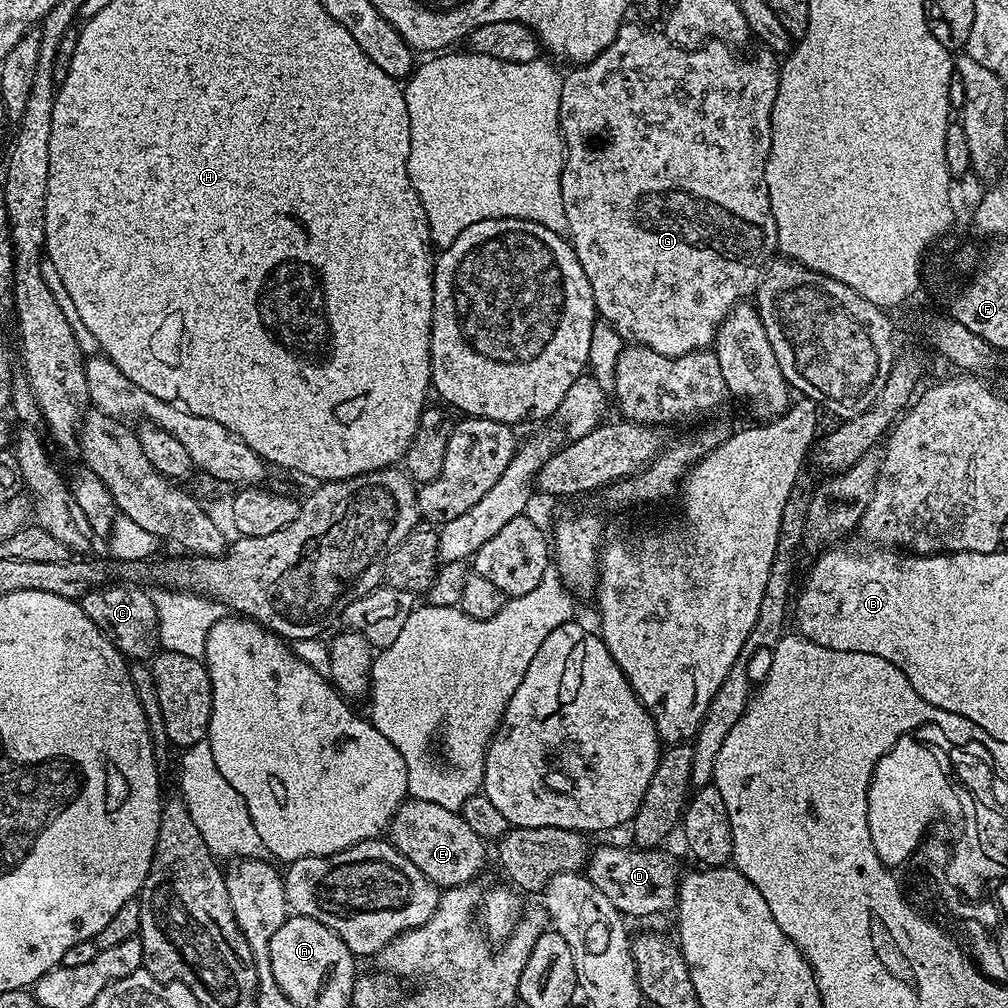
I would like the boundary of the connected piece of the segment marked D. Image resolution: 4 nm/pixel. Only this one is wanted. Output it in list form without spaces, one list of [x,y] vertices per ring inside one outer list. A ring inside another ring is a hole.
[[[604,844],[601,848],[591,849],[586,865],[586,875],[602,894],[612,903],[621,916],[656,916],[659,912],[671,913],[680,895],[682,871],[680,864],[668,852],[659,847],[619,848],[616,844]]]

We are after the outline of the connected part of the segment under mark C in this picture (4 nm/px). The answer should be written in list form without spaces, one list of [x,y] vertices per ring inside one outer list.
[[[109,582],[92,588],[78,601],[80,609],[102,630],[102,634],[132,662],[148,662],[160,648],[160,631],[151,595],[143,587],[123,582]]]

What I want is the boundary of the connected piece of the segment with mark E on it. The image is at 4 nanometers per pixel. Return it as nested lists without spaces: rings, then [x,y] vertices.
[[[405,799],[392,815],[391,832],[391,844],[441,890],[473,883],[488,856],[486,841],[466,826],[463,815],[446,810],[446,806],[434,806],[434,802]]]

